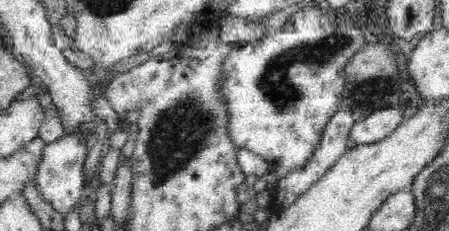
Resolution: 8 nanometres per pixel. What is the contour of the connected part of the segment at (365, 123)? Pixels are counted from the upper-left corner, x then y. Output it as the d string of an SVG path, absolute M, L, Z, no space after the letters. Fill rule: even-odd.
M403 107L377 110L358 121L351 139L356 144L370 144L390 136L404 120Z

